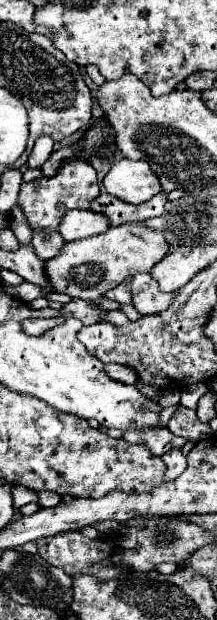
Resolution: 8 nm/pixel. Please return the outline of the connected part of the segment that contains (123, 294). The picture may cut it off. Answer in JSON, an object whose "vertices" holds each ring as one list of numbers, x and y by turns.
{"vertices":[[129,281,117,285,115,289,111,289,111,293,105,293,107,299,113,299,113,301,119,301,121,305,131,305,133,299,131,299,131,285]]}

